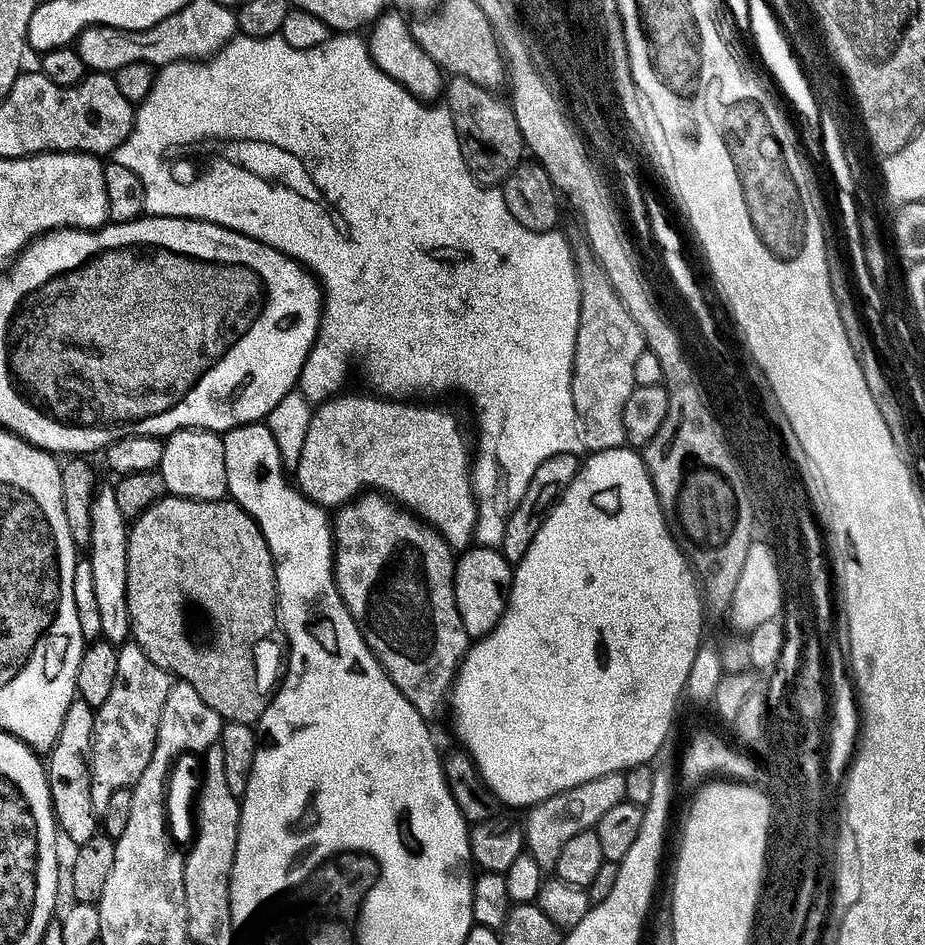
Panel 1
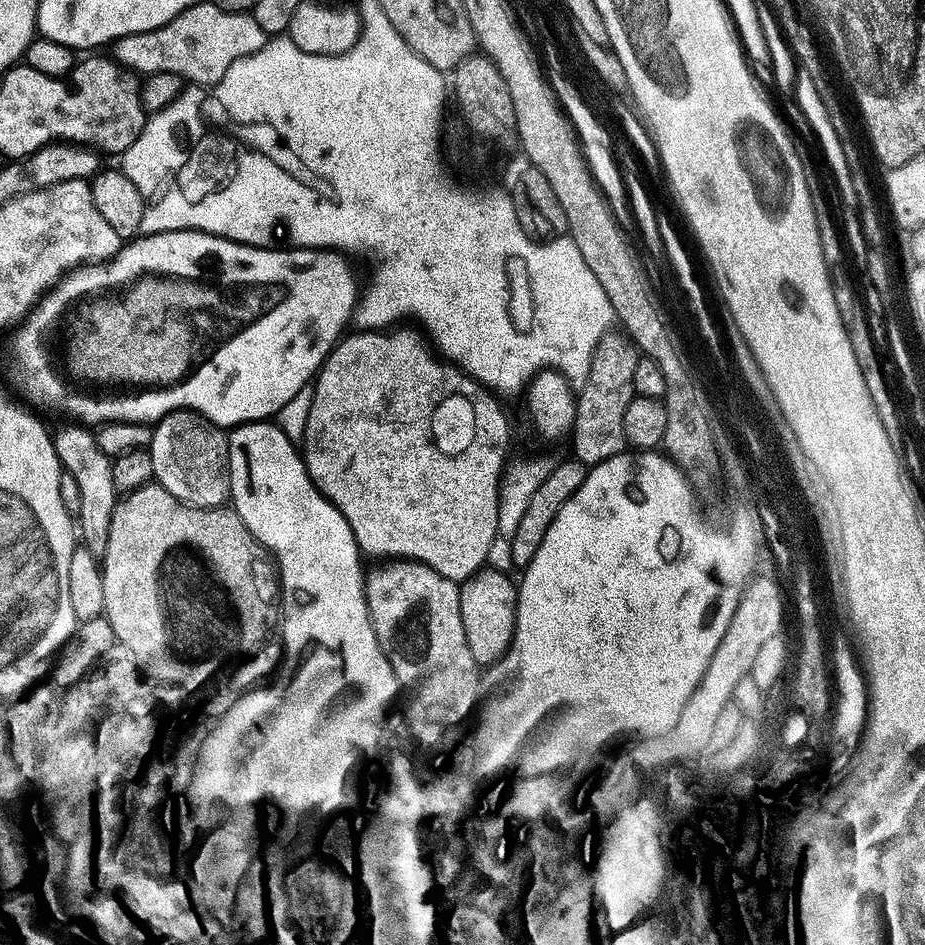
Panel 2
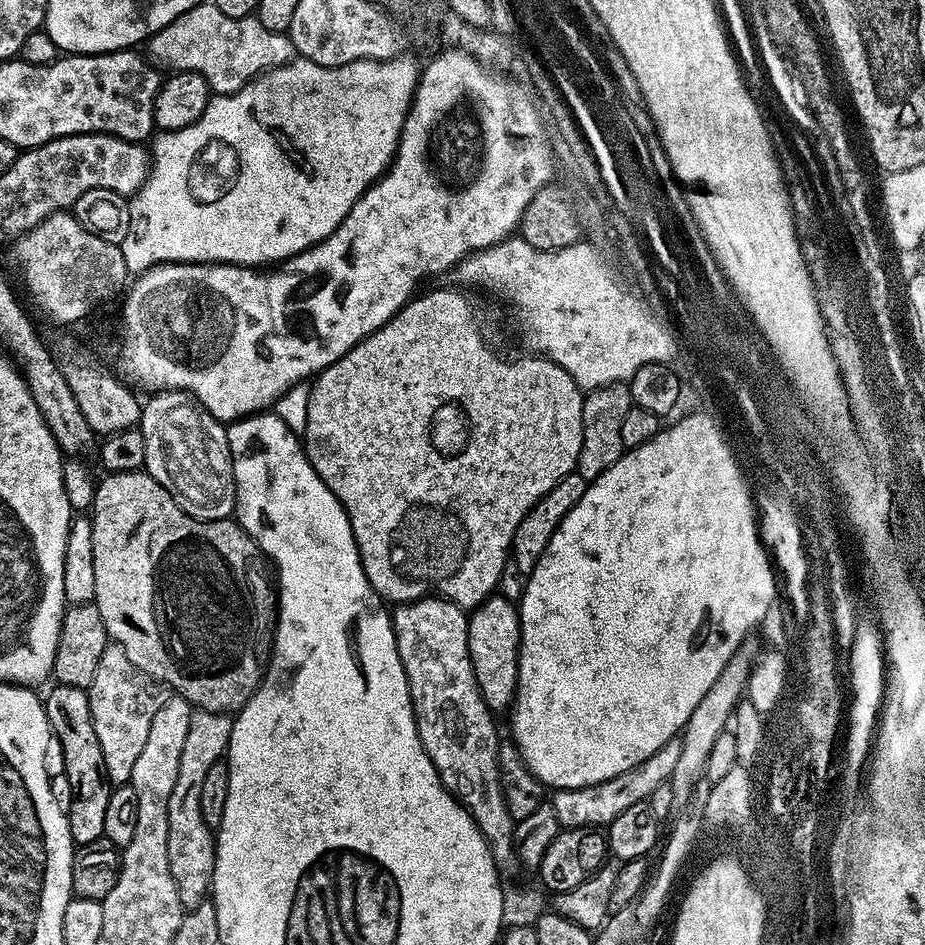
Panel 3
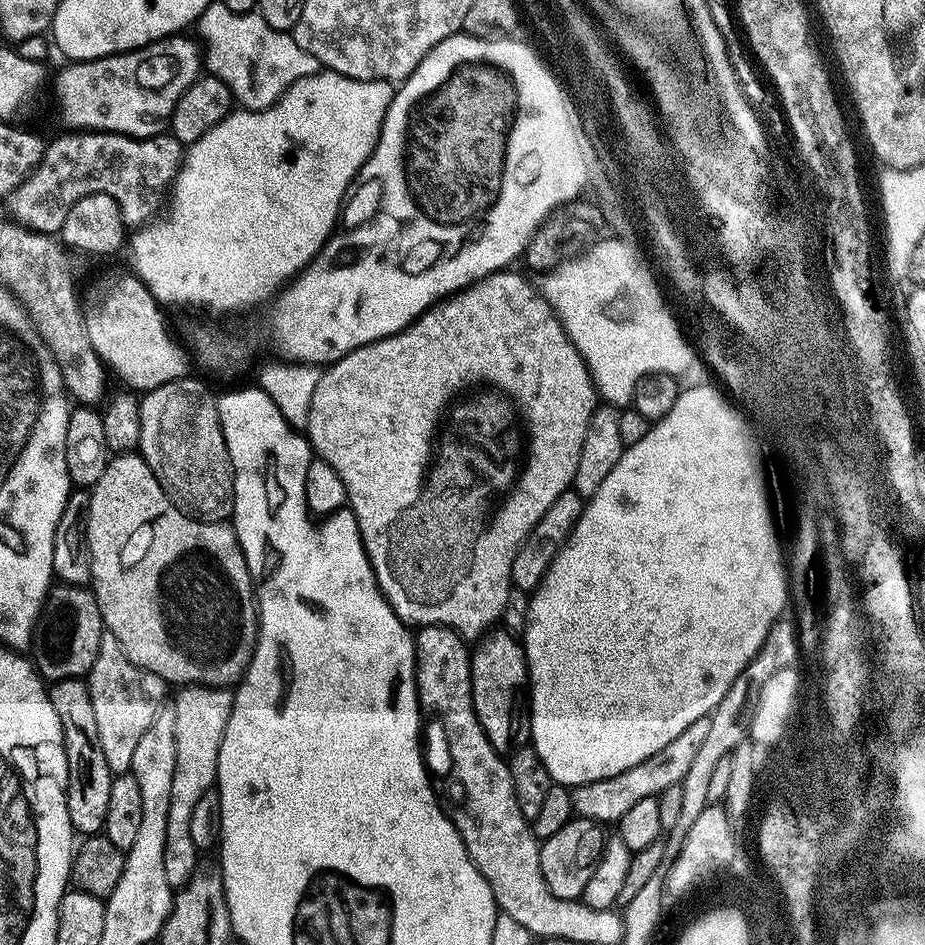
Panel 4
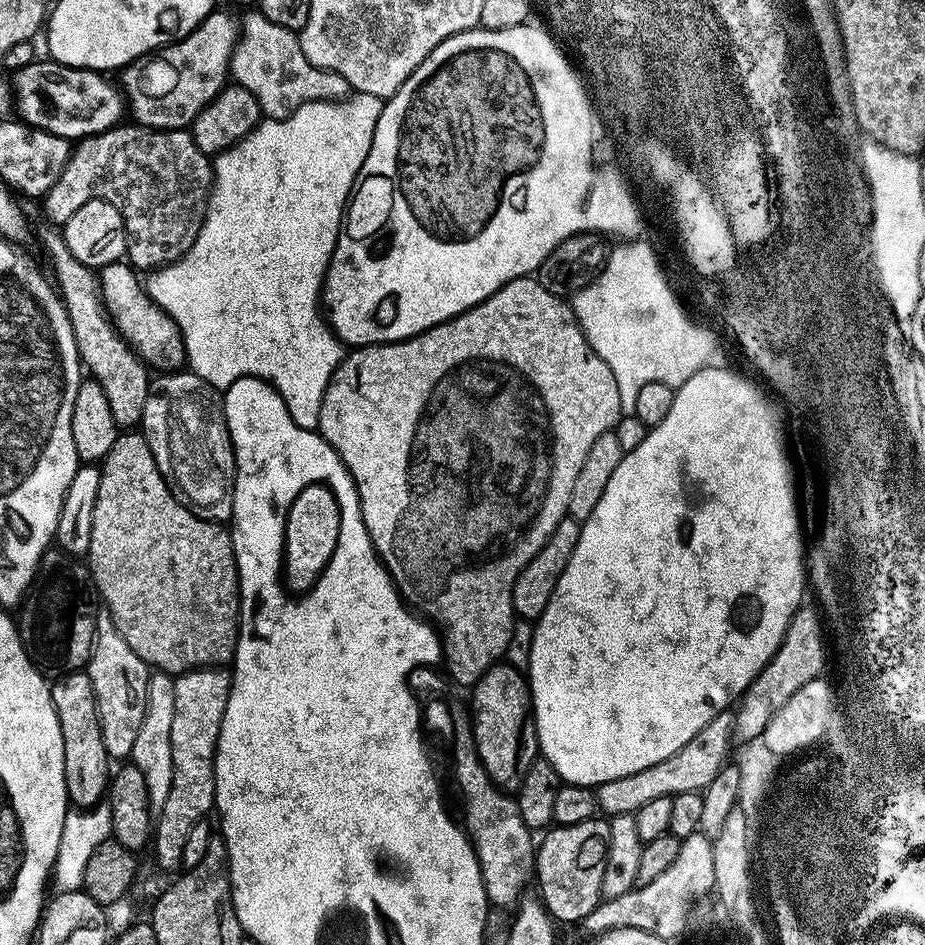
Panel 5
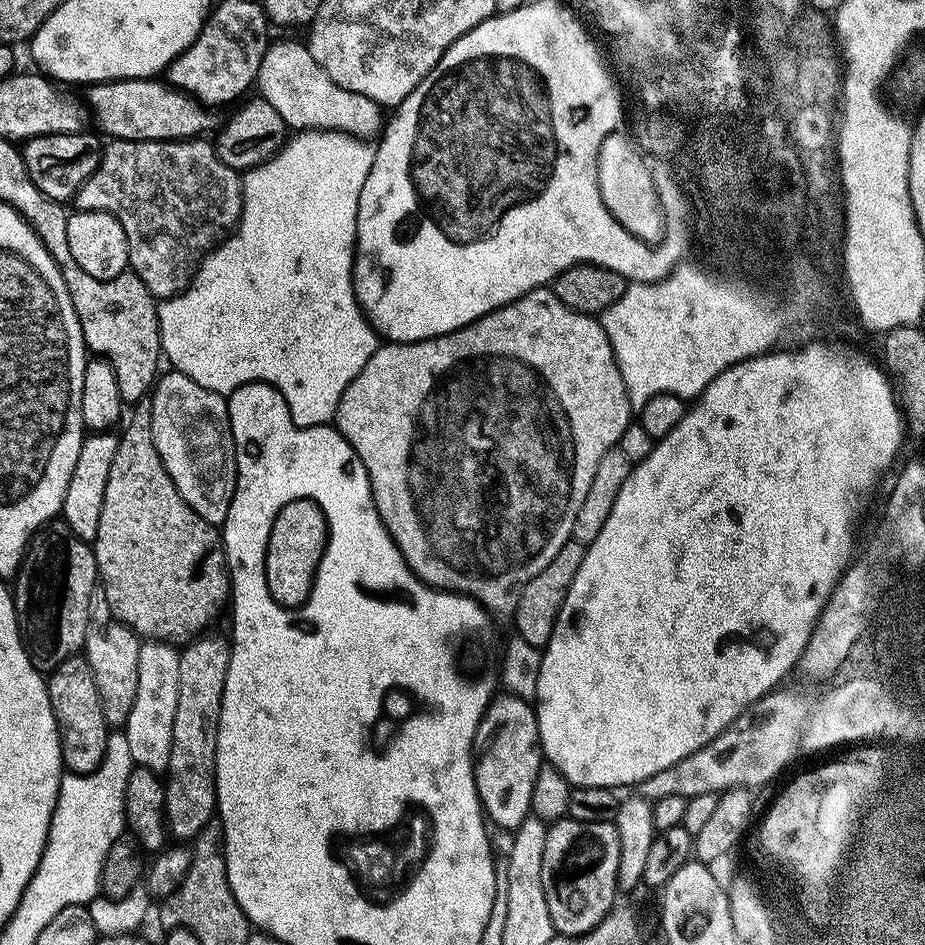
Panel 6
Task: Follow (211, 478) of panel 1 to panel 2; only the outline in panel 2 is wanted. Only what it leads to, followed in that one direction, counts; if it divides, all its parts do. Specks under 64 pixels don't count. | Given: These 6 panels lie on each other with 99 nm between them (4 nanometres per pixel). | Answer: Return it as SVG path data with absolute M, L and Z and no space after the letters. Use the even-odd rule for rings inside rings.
M191 410L171 412L152 433L155 483L183 504L195 508L222 508L232 499L229 433Z

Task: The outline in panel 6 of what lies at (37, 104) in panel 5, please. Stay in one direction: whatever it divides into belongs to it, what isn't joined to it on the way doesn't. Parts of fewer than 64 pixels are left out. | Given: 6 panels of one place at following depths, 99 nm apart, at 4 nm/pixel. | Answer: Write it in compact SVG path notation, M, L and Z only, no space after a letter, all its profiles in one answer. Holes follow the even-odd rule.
M153 78L150 80L114 80L111 84L98 84L87 89L88 92L88 100L87 103L90 105L91 111L94 113L94 124L96 120L96 124L101 128L99 131L103 133L105 137L108 135L108 138L112 140L129 140L130 142L170 142L171 140L194 140L197 138L207 137L209 134L207 132L215 133L218 128L218 123L216 124L216 120L211 111L205 108L204 105L199 104L195 98L188 96L184 92L178 91L177 88L172 87L171 84L167 82L161 82L159 79Z

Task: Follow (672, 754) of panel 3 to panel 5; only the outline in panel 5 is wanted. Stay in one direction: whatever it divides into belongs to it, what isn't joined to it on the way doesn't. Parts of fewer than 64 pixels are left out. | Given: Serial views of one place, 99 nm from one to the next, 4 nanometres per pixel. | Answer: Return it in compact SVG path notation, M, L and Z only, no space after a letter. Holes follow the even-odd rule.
M722 714L694 738L674 758L666 758L666 762L658 762L658 766L650 766L650 770L642 770L642 774L630 774L630 778L618 778L618 782L606 782L595 789L596 803L605 817L635 816L642 806L655 802L658 798L675 798L682 794L704 794L711 783L729 763L728 747L734 744L734 720L731 715Z

